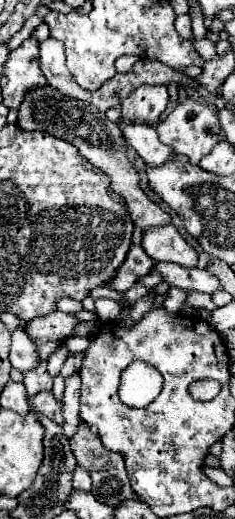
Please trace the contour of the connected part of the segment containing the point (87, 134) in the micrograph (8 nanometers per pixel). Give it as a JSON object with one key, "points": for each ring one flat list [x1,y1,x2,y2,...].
{"points":[[52,86,36,88,26,94,26,98,18,110,18,126,22,126,22,130,40,130,40,132,52,134,56,138,62,138,62,140,74,144,86,160,90,160,96,168,100,168,104,174,110,176,112,190,126,200,130,218,142,232,146,232,154,226,166,226,172,222,170,214,166,214,158,204,148,200,148,196,138,186,138,174,126,158,128,146,124,142,120,126,116,122,110,122,104,116,104,112,100,112,96,106,62,96]]}

